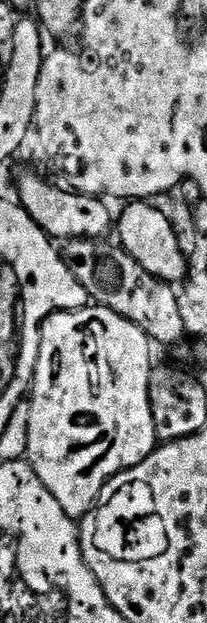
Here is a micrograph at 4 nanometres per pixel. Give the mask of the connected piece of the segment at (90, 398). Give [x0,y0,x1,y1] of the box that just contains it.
[27,306,158,522]

